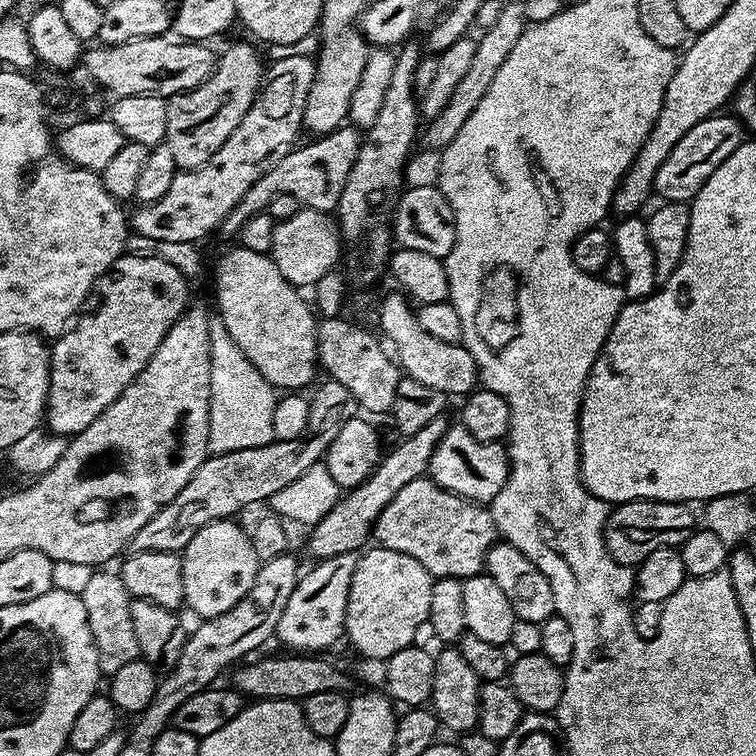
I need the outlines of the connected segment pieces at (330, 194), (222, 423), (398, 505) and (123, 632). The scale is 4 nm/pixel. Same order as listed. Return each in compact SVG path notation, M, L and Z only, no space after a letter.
M341 126L335 132L313 139L313 144L301 143L293 147L286 158L282 158L266 174L262 174L262 178L258 178L258 182L254 182L254 186L250 186L250 190L242 194L242 202L238 202L238 206L234 206L234 210L230 210L230 214L224 219L223 231L239 233L240 227L251 216L265 211L268 203L280 194L293 195L303 207L331 213L342 198L342 190L346 186L346 178L350 178L350 170L356 161L361 139L361 133L357 129Z
M213 322L210 326L210 422L208 423L209 453L246 450L270 444L274 406L278 396L260 371L242 354L230 338L226 326Z
M421 478L402 486L402 490L394 494L386 510L378 514L374 540L379 547L410 554L410 558L422 562L422 566L433 578L453 576L465 581L470 576L478 576L484 572L484 559L493 544L497 543L498 533L491 511L485 505L469 502L463 496L455 496L430 478Z
M108 570L93 571L90 583L79 596L82 606L86 606L86 618L90 626L90 634L94 638L94 646L98 654L98 666L105 677L112 677L126 662L134 662L140 655L138 637L134 635L134 621L130 618L130 606L133 596L128 593L122 578Z

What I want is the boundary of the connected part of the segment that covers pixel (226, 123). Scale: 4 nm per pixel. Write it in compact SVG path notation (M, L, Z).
M252 44L230 45L221 56L219 53L214 71L197 88L167 97L164 139L170 154L174 154L177 169L187 170L205 164L218 146L222 146L222 142L234 134L242 118L246 118L246 110L250 110L260 94L260 75L266 72L266 68L260 65L260 56L255 48L257 45Z

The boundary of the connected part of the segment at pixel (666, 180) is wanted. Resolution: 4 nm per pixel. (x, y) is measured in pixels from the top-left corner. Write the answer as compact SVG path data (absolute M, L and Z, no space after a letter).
M710 115L698 122L698 126L686 130L678 146L670 150L666 162L658 166L658 174L654 177L654 192L657 197L661 196L661 201L691 202L698 190L702 190L710 174L714 174L714 170L718 170L718 166L722 166L722 162L726 162L726 158L730 158L730 154L734 154L734 150L738 150L738 146L745 143L746 129L743 123L737 120L735 115L724 115Z

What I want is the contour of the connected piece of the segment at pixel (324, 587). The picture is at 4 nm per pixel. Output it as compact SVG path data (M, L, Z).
M351 552L328 556L324 560L316 560L308 573L297 579L294 590L290 594L290 602L286 602L286 610L282 610L282 618L278 618L275 635L285 644L285 649L296 654L320 654L336 639L344 636L344 619L346 618L346 598L350 594L350 578L354 578L357 557Z

